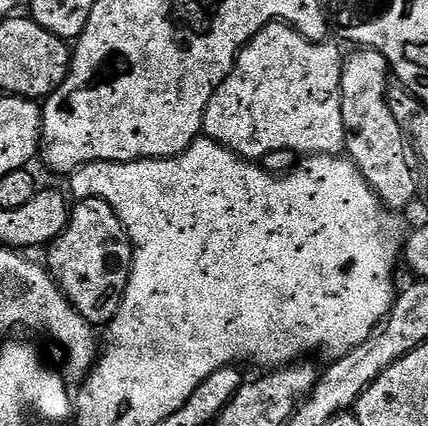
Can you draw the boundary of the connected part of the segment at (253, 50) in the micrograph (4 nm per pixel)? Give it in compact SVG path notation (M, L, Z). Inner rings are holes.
M268 23L237 54L233 72L219 85L205 110L204 134L234 151L242 159L261 161L264 155L298 151L298 156L340 156L345 151L345 126L341 108L341 65L343 54L330 41L313 43L288 23Z

